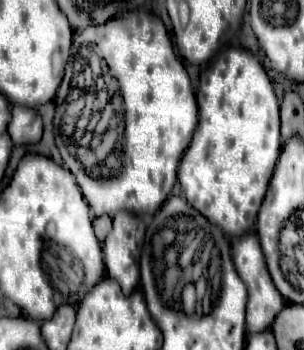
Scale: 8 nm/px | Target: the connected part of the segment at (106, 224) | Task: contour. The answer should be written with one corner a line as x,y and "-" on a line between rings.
102,216
102,218
96,218
94,220
94,232
96,232
96,238
100,242
104,242
104,238
110,232
110,228
112,228
112,218
110,216

